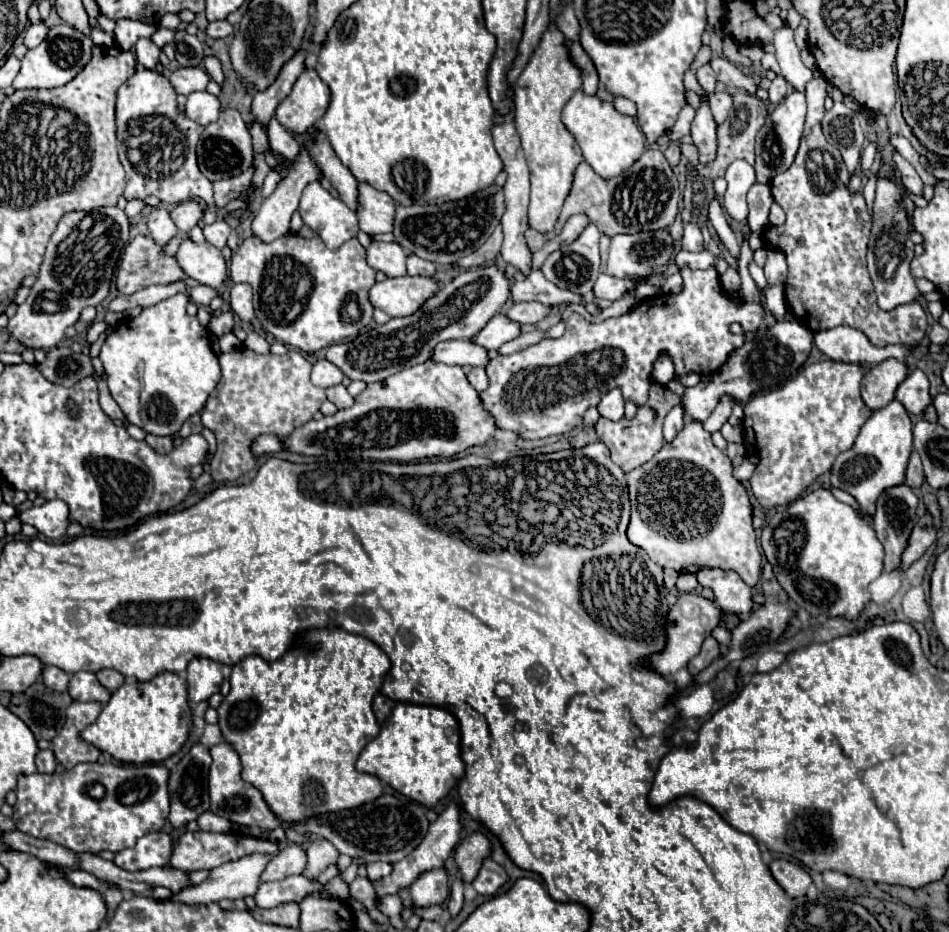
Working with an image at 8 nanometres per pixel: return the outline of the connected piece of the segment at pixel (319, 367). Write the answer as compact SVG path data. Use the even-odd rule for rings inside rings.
M320 359L312 369L312 383L316 387L326 389L326 387L332 387L332 385L340 385L342 379L344 379L344 373L326 359Z

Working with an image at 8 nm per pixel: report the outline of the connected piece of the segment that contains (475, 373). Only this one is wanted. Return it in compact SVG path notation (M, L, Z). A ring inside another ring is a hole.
M474 367L470 373L468 373L468 381L470 385L476 389L476 391L484 391L488 387L488 375L482 367Z

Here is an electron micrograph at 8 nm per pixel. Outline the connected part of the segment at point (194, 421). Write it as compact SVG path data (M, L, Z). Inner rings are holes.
M192 415L184 425L182 425L182 429L180 429L180 437L188 437L188 435L192 435L192 433L202 433L202 423L200 423L200 415Z

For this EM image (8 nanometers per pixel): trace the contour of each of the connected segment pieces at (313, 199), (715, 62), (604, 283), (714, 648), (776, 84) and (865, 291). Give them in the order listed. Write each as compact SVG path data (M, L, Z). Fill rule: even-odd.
M314 181L304 189L300 199L300 215L330 249L338 249L344 241L358 235L356 213L322 189L320 181Z
M724 57L712 59L710 61L712 69L718 75L718 81L726 87L738 87L738 89L746 89L750 95L756 95L756 85L752 81L752 77L748 77L740 67L736 67L734 63L730 63Z
M600 273L600 277L596 279L596 285L592 289L592 293L596 297L608 299L608 301L616 301L620 299L628 289L632 289L634 285L638 285L640 281L636 281L636 277L626 277L626 279L616 279L610 277L606 273Z
M706 637L704 639L704 645L700 649L700 653L688 663L688 671L690 675L698 675L702 669L706 669L716 657L720 657L720 649L718 649L718 643L714 637Z
M776 75L776 79L772 81L768 93L770 93L770 103L778 105L778 103L786 97L786 93L788 93L788 83L786 83L786 79L784 79L782 75Z
M812 79L806 87L806 101L808 101L808 113L806 113L806 125L804 125L804 135L800 141L800 149L796 153L796 159L792 167L780 175L776 175L770 181L772 187L772 197L776 203L784 209L786 213L786 223L784 225L768 225L762 233L762 241L766 249L782 251L786 255L788 263L788 281L786 281L786 301L788 309L792 315L810 331L824 331L832 329L838 325L848 325L858 331L862 331L872 345L876 347L886 347L890 343L904 343L904 345L914 345L918 343L928 327L926 321L926 311L918 301L912 301L908 305L900 305L892 311L884 311L876 305L876 295L874 295L874 285L866 269L866 245L870 237L870 215L866 209L866 201L862 193L852 193L848 189L850 173L838 153L838 149L832 149L828 141L822 135L820 121L824 115L824 99L826 99L826 81L824 79ZM818 151L828 151L834 161L836 169L826 169L824 163L822 167L818 163L810 163L814 159L814 153Z

